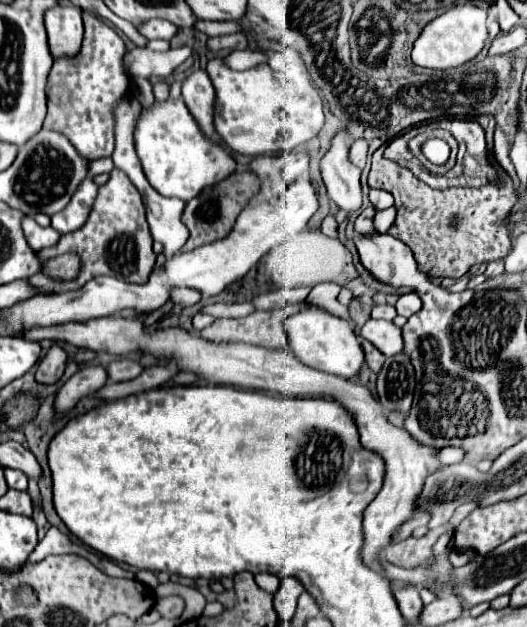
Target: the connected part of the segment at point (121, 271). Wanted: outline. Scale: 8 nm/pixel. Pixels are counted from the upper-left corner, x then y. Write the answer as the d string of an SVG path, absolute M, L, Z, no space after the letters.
M113 169L109 173L109 181L99 187L99 195L93 203L87 223L81 229L63 235L63 239L55 247L39 251L39 255L61 255L67 251L77 251L87 261L87 269L79 275L77 281L69 281L69 283L57 283L45 275L33 275L29 277L27 283L39 293L77 291L95 275L111 275L125 283L145 285L149 281L149 275L157 259L151 247L153 247L153 237L149 231L149 223L145 219L145 205L141 193L133 187L133 183L129 181L129 177L125 177L123 171Z

